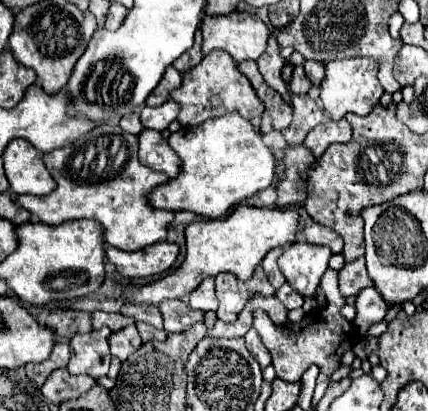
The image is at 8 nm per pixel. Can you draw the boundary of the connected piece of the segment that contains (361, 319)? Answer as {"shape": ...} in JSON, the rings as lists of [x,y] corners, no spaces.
{"shape":[[[370,286],[358,294],[356,310],[358,310],[358,316],[352,324],[360,334],[366,334],[370,324],[380,322],[386,316],[386,302],[380,296],[380,292],[376,292],[376,288]]]}

